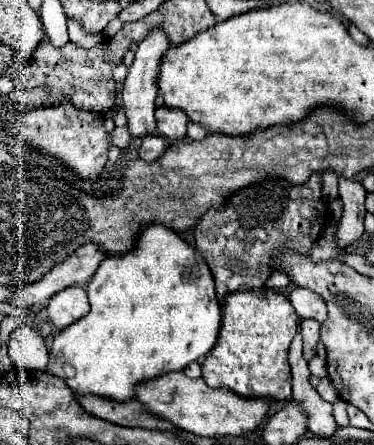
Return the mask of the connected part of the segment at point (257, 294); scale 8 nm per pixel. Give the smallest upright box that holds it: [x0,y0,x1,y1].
[202,288,298,402]

